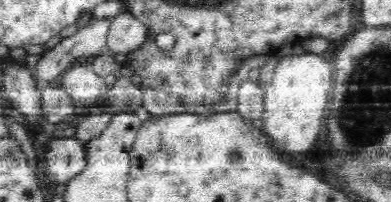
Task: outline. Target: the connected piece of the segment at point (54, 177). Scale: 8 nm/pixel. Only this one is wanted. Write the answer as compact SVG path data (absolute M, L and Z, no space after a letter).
M73 137L54 139L46 152L46 184L64 184L85 169L86 143Z

